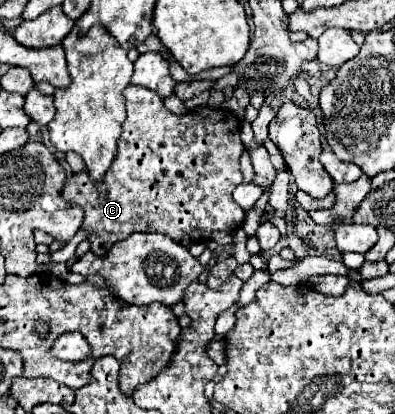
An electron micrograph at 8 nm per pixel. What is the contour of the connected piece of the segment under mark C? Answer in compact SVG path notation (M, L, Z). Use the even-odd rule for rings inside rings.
M129 85L123 95L127 101L127 119L119 139L119 155L107 173L107 183L103 183L103 187L95 187L87 179L87 173L81 171L73 175L63 189L63 199L77 203L85 213L81 229L87 231L91 251L103 257L115 243L125 241L133 231L161 233L173 241L189 239L197 243L207 243L215 231L237 231L245 219L245 211L231 197L233 189L243 183L239 157L245 147L239 137L241 121L237 115L233 111L213 107L201 107L189 111L187 115L175 115L167 111L159 95L135 85Z

